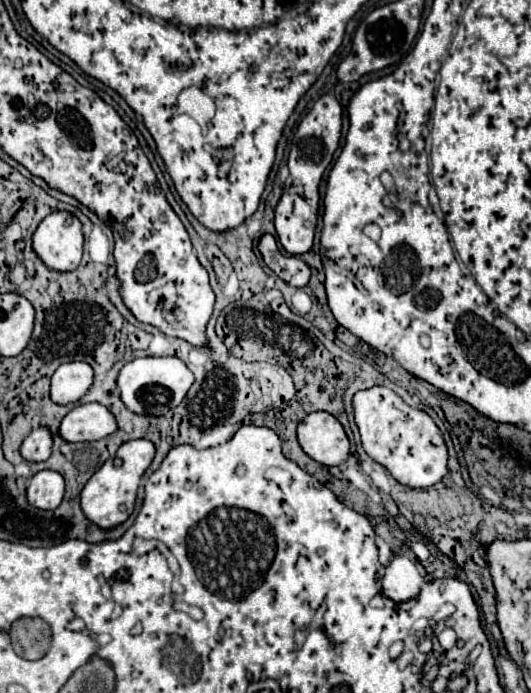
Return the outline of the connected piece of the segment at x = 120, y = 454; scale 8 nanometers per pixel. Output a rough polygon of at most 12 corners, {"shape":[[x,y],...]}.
{"shape":[[128,440],[82,490],[80,504],[100,528],[134,510],[150,440]]}

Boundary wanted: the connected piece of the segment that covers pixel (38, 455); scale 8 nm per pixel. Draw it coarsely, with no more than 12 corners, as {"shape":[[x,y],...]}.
{"shape":[[34,428],[22,442],[28,462],[44,462],[52,452],[52,432]]}

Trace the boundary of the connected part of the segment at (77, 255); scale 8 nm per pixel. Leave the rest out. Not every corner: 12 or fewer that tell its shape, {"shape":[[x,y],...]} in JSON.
{"shape":[[64,210],[34,232],[34,250],[52,270],[76,270],[82,222]]}

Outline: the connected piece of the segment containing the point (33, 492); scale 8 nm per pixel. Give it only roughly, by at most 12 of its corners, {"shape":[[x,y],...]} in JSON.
{"shape":[[42,470],[28,482],[28,502],[54,510],[64,498],[64,478]]}

